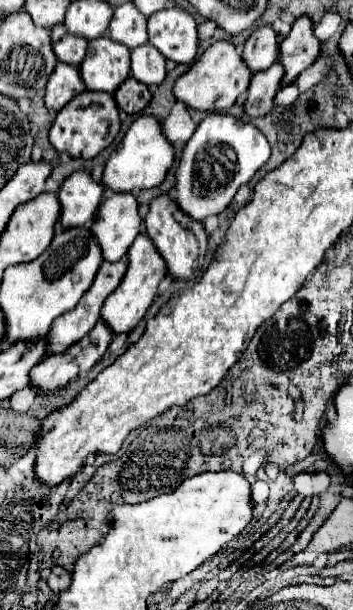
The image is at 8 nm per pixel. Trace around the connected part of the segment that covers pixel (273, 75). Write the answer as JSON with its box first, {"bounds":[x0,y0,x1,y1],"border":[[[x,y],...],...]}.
{"bounds":[244,62,284,116],"border":[[[276,62],[268,70],[256,72],[250,78],[248,98],[244,102],[244,110],[248,116],[264,116],[272,110],[274,96],[280,90],[282,76],[284,76],[284,68],[280,66],[280,62]]]}

